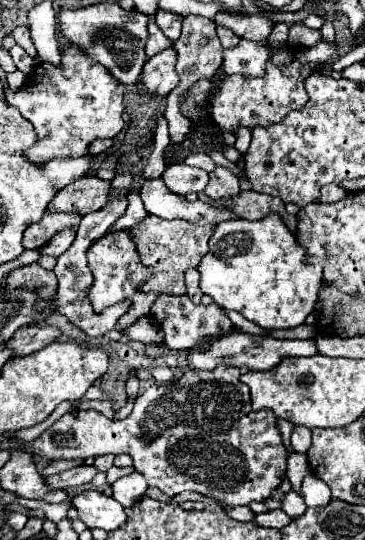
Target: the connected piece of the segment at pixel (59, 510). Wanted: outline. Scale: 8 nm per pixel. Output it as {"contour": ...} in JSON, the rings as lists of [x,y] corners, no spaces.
{"contour":[[[20,497],[17,503],[29,509],[41,509],[44,512],[45,518],[56,523],[66,518],[67,512],[70,508],[69,502],[60,504],[50,504],[43,500],[31,500]]]}

